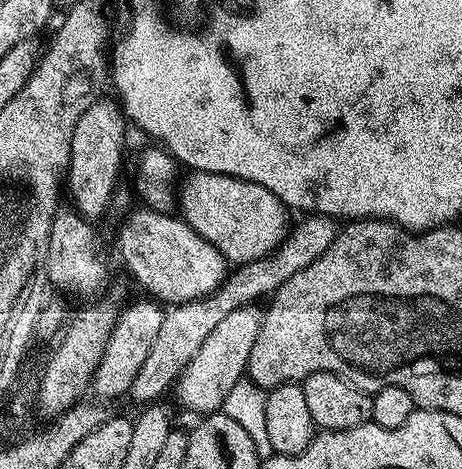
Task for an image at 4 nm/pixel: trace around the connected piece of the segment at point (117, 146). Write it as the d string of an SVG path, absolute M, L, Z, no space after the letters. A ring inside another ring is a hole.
M98 100L78 116L72 133L72 154L68 158L66 188L72 193L76 210L88 220L95 220L112 196L116 177L120 174L120 157L124 154L126 115L119 101Z

